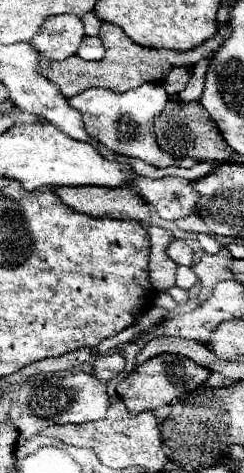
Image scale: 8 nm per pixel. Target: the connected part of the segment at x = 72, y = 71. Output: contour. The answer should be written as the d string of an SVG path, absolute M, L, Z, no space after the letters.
M109 21L101 27L99 37L101 37L105 51L107 51L105 59L85 61L85 59L73 55L63 61L49 61L43 55L39 55L39 73L43 73L45 79L55 83L59 87L61 95L67 99L75 97L75 93L81 93L91 87L105 87L115 93L123 93L123 91L135 89L143 83L161 83L171 69L183 67L183 65L195 65L197 61L207 59L211 53L215 53L221 47L221 37L219 37L219 33L215 33L213 39L205 41L203 45L199 45L197 49L187 51L187 53L167 51L167 49L149 49L149 47L141 47L141 45L133 43L115 23L109 23Z

